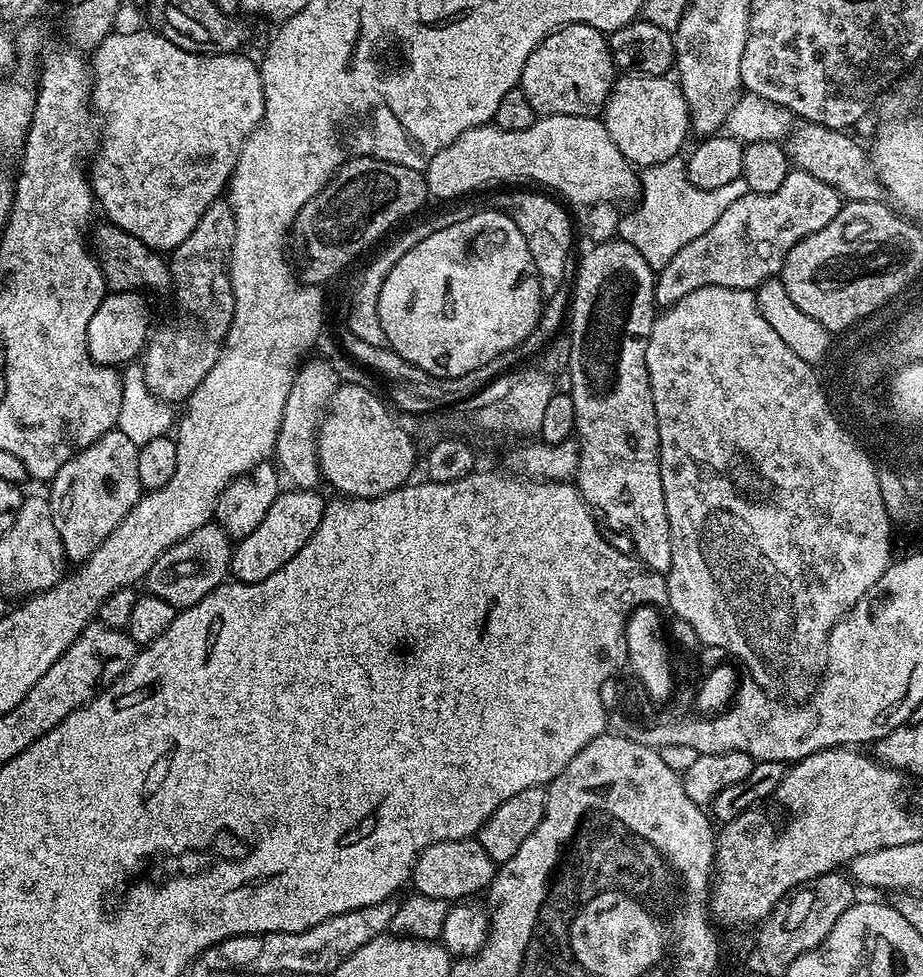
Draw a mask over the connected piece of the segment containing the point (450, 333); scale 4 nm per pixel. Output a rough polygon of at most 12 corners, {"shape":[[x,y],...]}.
{"shape":[[473,211],[384,277],[387,347],[456,379],[535,330],[511,216]]}

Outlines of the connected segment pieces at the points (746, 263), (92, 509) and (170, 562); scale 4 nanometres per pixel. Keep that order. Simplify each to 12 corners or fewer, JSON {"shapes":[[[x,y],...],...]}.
{"shapes":[[[792,170],[749,192],[655,277],[667,310],[706,286],[755,290],[842,196]],[[115,428],[50,481],[69,561],[140,501],[139,445]],[[215,522],[150,566],[147,591],[177,610],[229,579],[233,537]]]}

